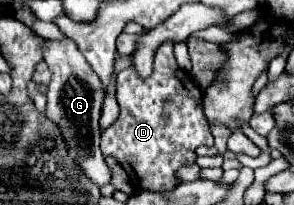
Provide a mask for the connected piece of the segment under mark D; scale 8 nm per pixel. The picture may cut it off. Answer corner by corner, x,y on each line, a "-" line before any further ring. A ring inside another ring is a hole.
161,43
155,53
153,73
147,79
137,77
133,65
117,75
119,117
101,133
103,157
115,157
125,171
131,171
129,179
139,189
175,189
179,185
175,173
195,163
195,149
199,145
213,145
213,135
201,109
201,93
191,75
179,69
173,57
173,43

